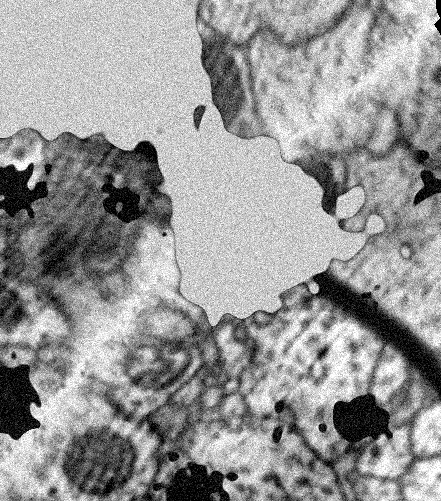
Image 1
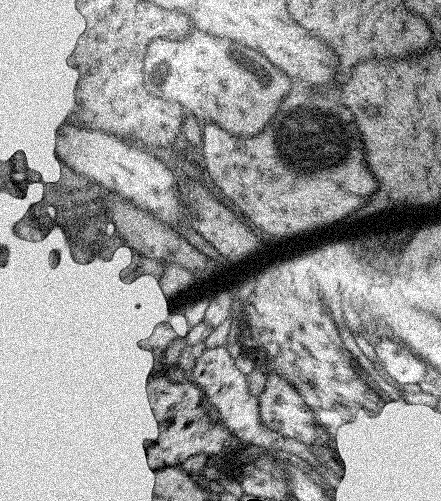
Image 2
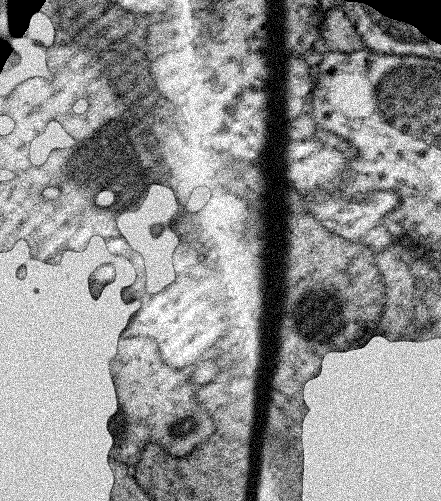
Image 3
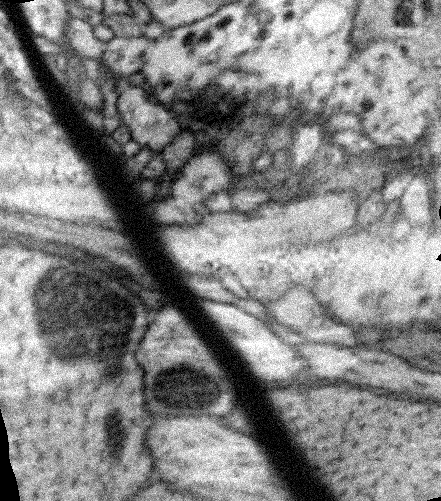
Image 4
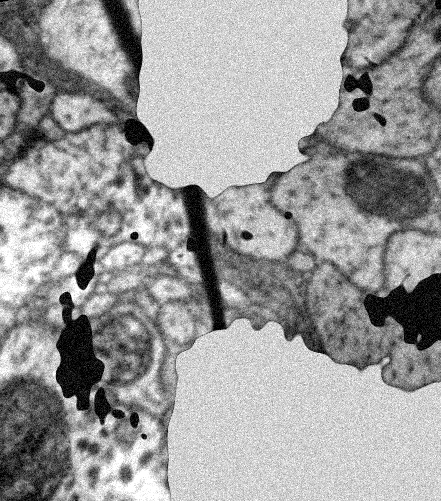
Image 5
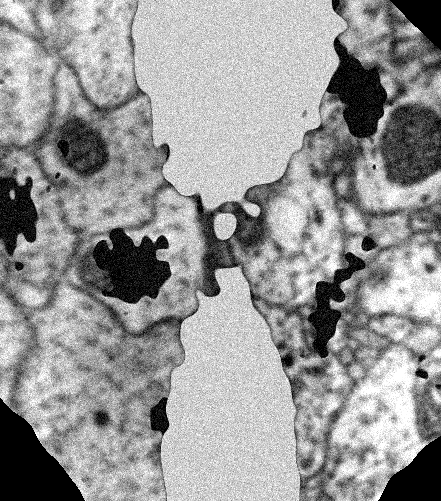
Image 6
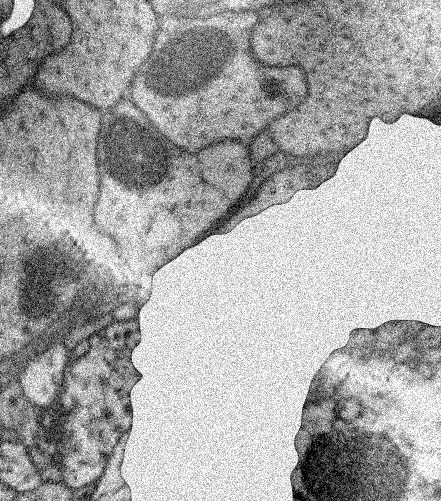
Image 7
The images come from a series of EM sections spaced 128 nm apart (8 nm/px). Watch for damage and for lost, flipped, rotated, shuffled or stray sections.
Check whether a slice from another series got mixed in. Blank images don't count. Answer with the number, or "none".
none

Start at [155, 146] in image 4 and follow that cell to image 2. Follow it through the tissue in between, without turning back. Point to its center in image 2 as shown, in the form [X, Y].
[214, 367]

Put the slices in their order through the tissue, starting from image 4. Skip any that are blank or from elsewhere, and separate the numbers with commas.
4, 2, 3, 7, 5, 1, 6

